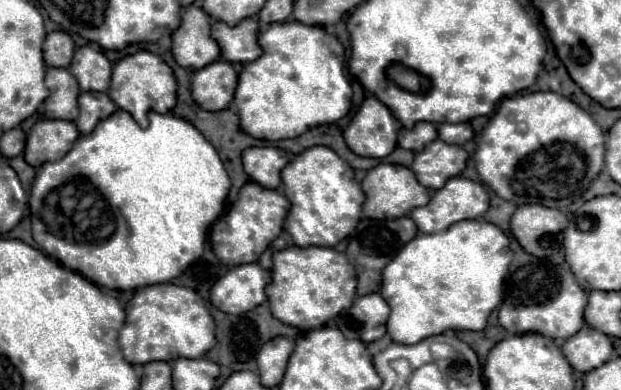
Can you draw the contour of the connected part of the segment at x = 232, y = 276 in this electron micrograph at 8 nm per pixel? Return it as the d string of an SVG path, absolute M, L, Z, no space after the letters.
M258 263L238 265L214 283L210 301L224 313L242 315L266 301L264 287L268 283L270 271L262 269Z

